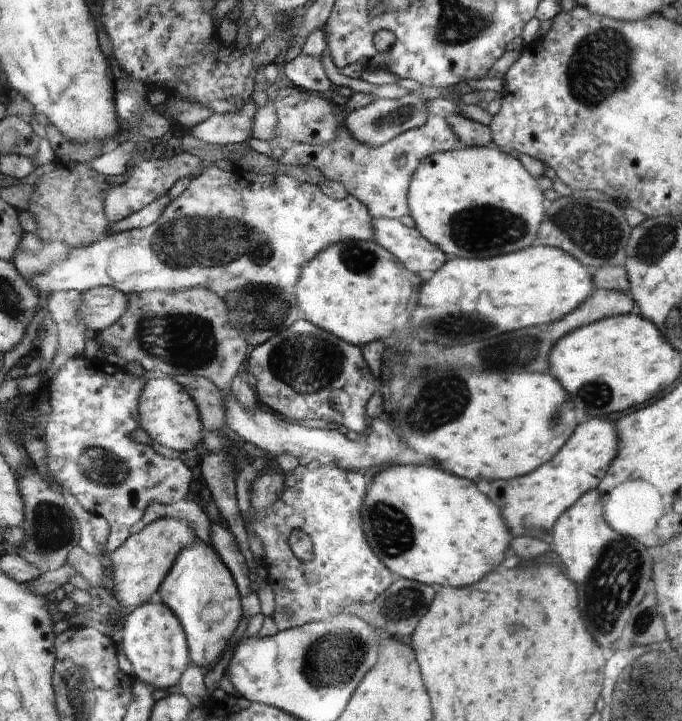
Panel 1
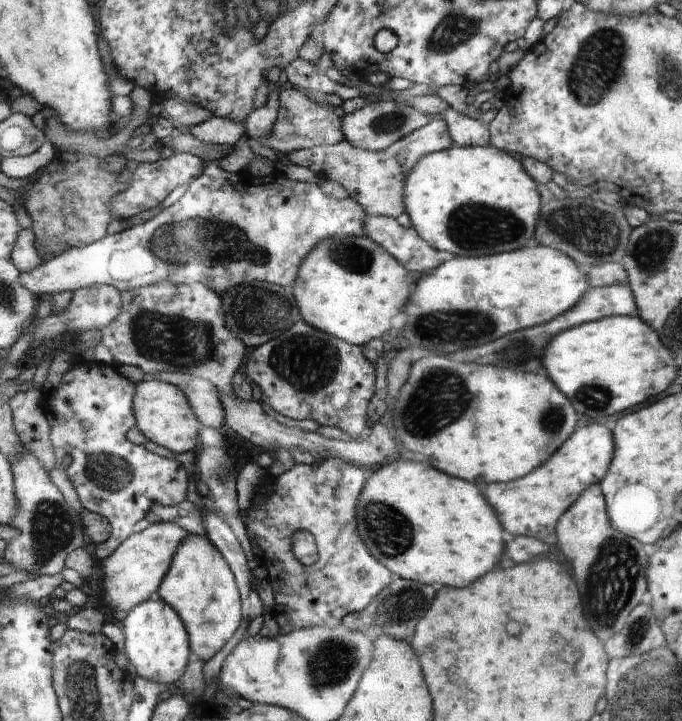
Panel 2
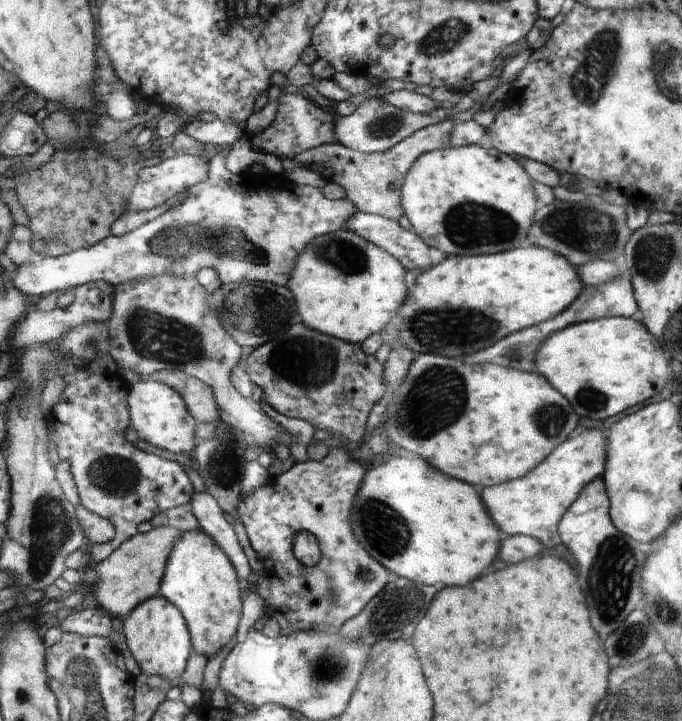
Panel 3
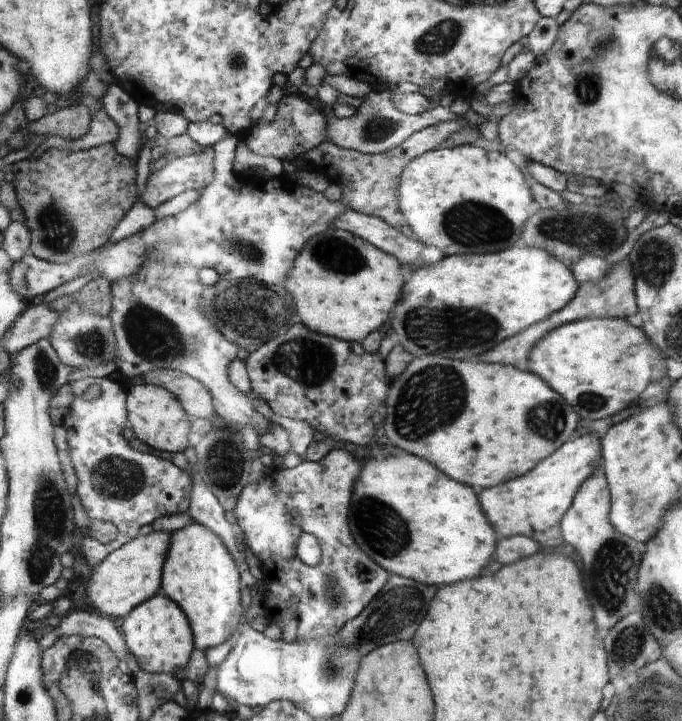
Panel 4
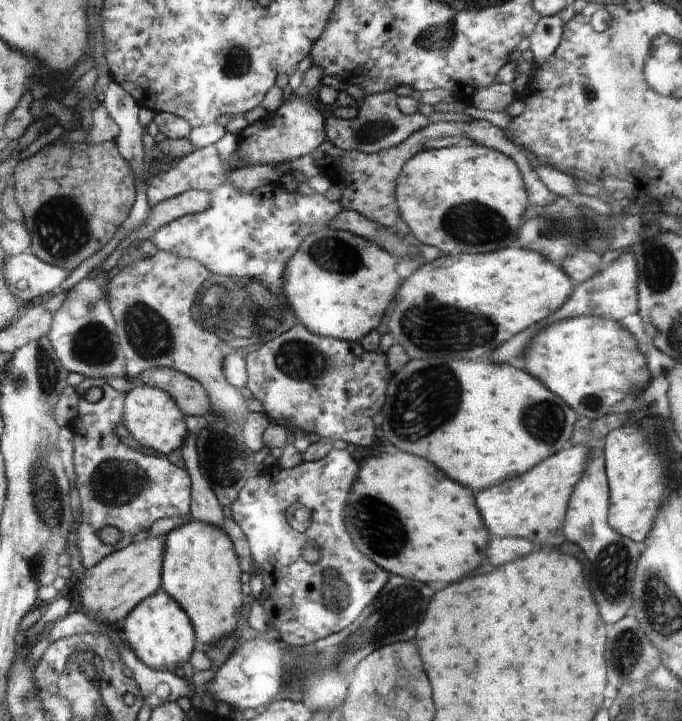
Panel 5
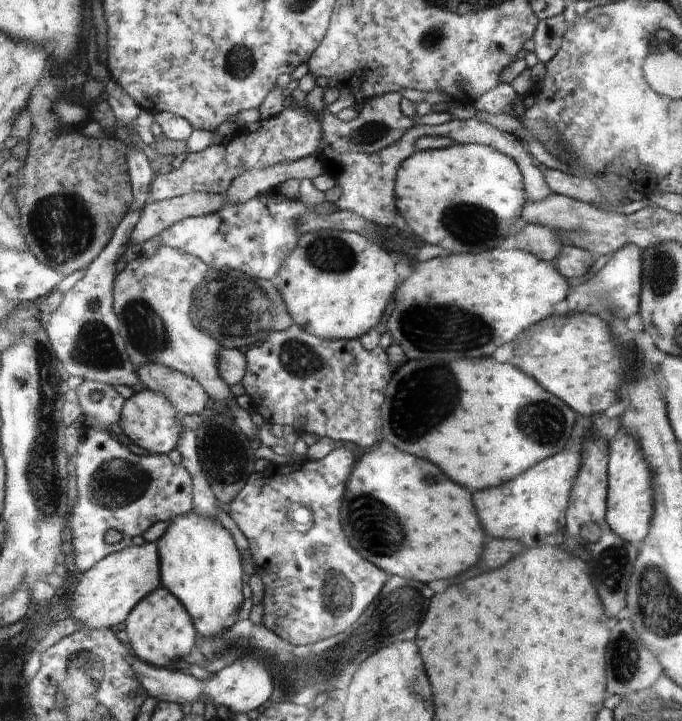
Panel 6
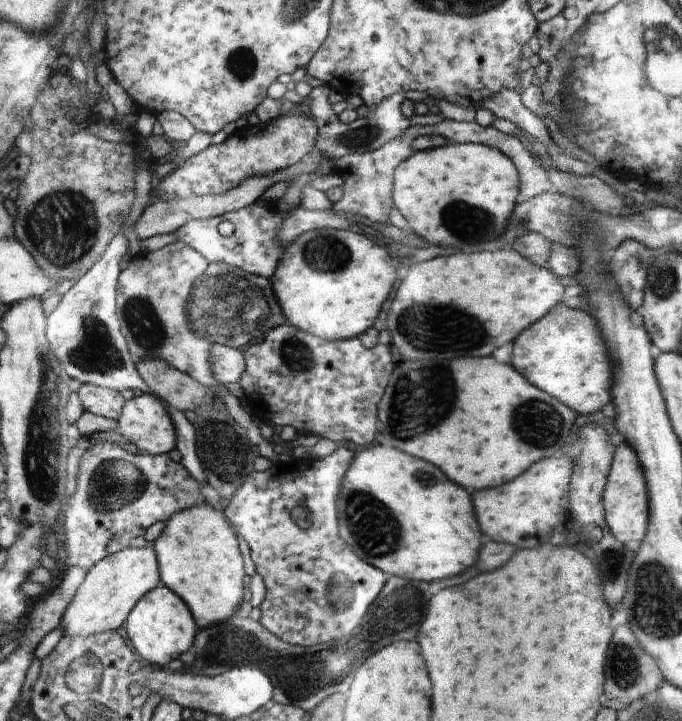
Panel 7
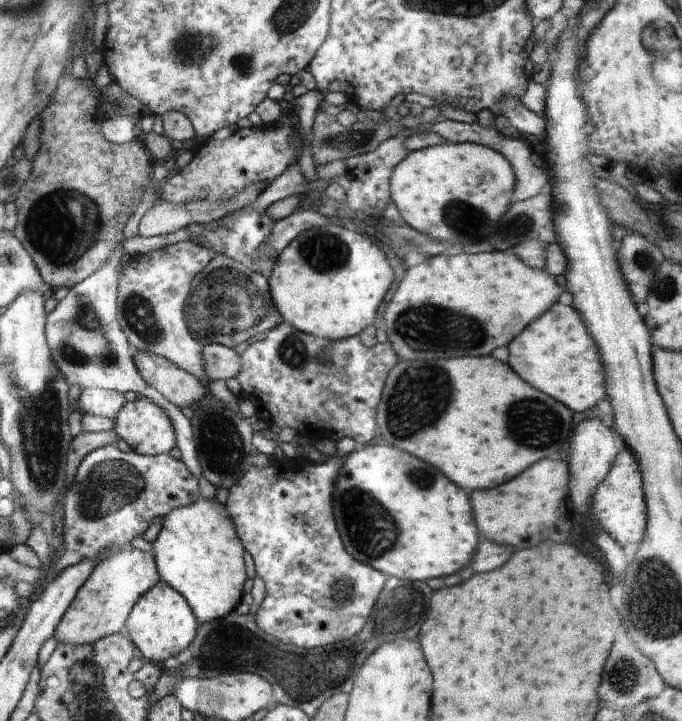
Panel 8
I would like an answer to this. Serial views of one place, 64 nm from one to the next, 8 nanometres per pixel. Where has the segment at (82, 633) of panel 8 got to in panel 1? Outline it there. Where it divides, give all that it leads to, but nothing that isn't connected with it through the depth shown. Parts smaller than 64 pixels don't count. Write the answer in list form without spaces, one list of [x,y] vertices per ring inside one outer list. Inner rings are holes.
[[[174,516],[158,519],[146,525],[140,532],[132,534],[126,545],[112,553],[112,566],[114,566],[114,582],[116,598],[124,600],[122,604],[132,612],[150,601],[150,596],[159,590],[159,586],[166,580],[167,574],[174,568],[175,561],[184,548],[194,542],[192,530],[184,524],[183,520]]]

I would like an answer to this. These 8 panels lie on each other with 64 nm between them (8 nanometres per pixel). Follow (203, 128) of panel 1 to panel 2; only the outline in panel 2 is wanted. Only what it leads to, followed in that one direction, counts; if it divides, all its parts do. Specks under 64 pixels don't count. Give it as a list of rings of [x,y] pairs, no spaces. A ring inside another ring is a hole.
[[[212,115],[206,122],[194,124],[185,132],[190,132],[194,138],[208,142],[208,144],[232,146],[244,135],[245,122],[246,120],[236,122],[227,118],[216,118],[216,115]]]

